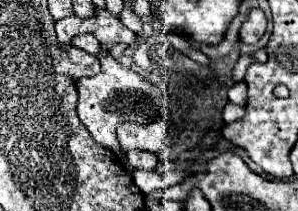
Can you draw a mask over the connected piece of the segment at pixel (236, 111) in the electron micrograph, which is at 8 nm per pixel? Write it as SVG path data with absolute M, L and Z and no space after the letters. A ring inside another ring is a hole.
M227 103L225 111L223 111L223 117L225 121L237 121L245 115L245 107L243 105L233 105L233 103Z

